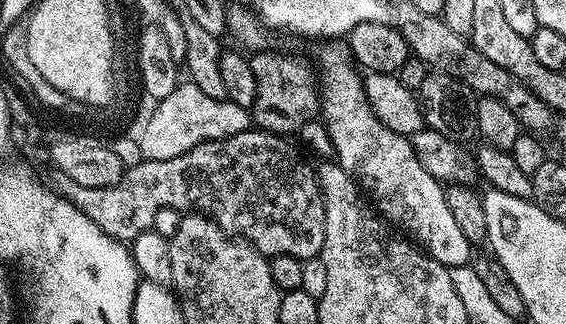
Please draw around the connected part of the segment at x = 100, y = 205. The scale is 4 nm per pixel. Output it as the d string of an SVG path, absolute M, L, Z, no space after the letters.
M249 128L227 138L212 139L196 144L183 155L170 160L143 160L129 167L122 179L108 188L84 188L68 176L55 173L53 189L73 206L80 208L88 220L92 220L108 236L117 242L131 243L140 232L154 225L154 213L160 208L176 208L183 212L197 212L213 218L225 232L247 242L267 256L287 254L300 259L317 258L324 244L324 196L318 183L315 167L309 166L298 155L299 147L293 146L281 134L269 134L267 130Z

